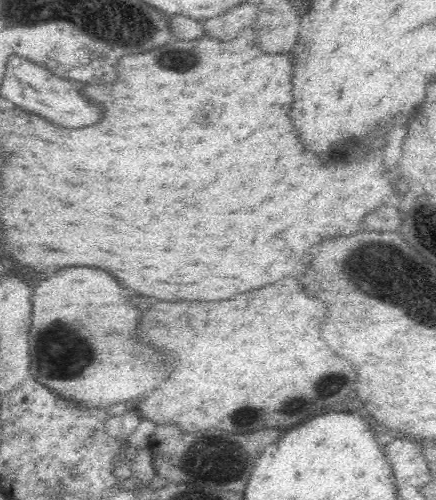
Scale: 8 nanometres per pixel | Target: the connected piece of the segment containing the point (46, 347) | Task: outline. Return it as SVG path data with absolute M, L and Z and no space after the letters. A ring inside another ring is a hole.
M65 268L45 278L33 292L33 330L29 334L33 376L55 394L81 402L83 408L103 408L153 392L171 370L161 370L165 362L159 350L135 340L139 316L139 310L123 296L123 286L101 268ZM97 332L103 332L103 344L87 344L93 336L97 338Z

